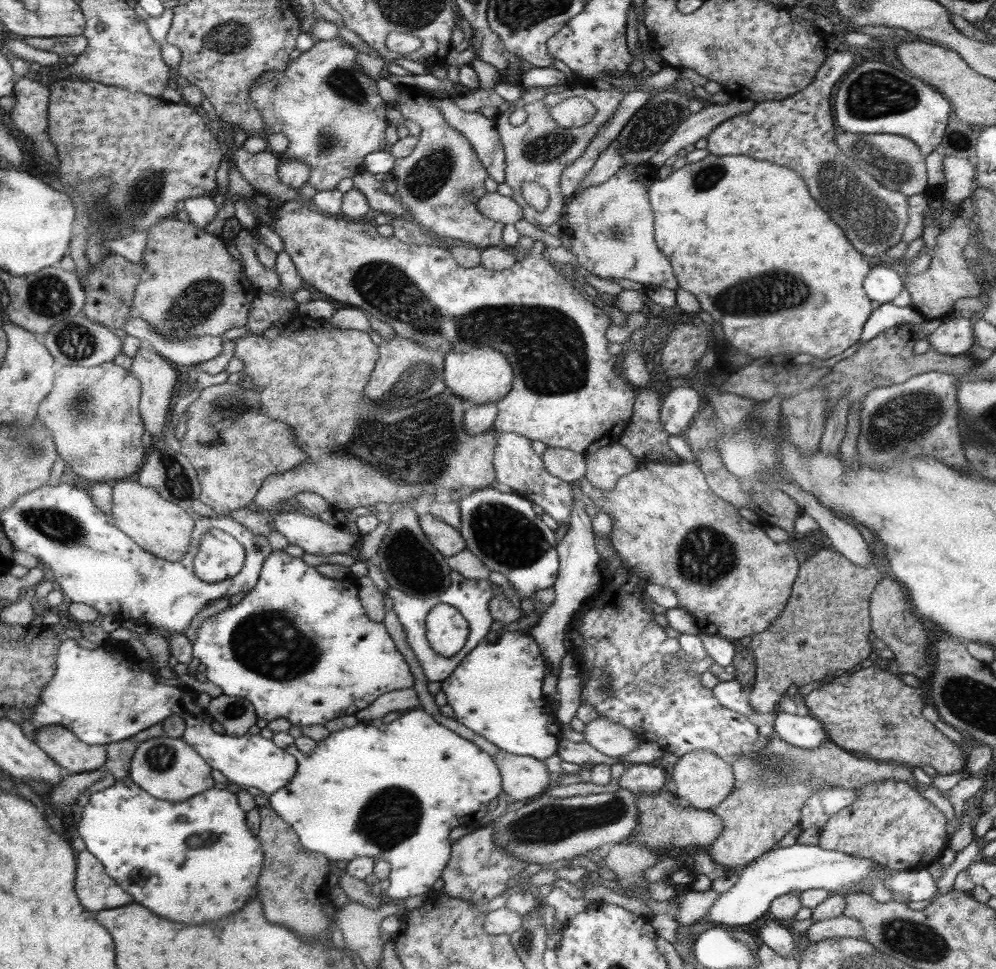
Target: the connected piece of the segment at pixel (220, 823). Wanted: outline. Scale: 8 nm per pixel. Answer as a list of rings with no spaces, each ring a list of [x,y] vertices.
[[[128,776],[118,779],[111,787],[104,788],[103,791],[90,794],[86,807],[78,810],[77,817],[80,821],[78,823],[78,834],[86,843],[86,850],[100,860],[100,864],[104,866],[104,871],[108,872],[107,876],[112,876],[116,880],[116,884],[119,884],[120,888],[124,888],[124,892],[128,892],[134,898],[134,902],[144,904],[146,908],[150,908],[152,912],[156,912],[162,918],[168,918],[174,922],[186,922],[186,924],[200,924],[200,922],[224,918],[230,912],[236,912],[254,894],[254,888],[258,890],[257,881],[264,866],[264,850],[262,850],[257,836],[252,835],[247,828],[245,812],[239,806],[236,794],[231,793],[228,789],[222,790],[215,787],[194,795],[188,800],[180,802],[180,804],[168,802],[168,800],[158,800],[154,796],[150,796]]]

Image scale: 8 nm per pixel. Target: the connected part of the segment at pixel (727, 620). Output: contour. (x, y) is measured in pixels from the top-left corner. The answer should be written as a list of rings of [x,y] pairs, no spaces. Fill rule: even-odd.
[[[687,462],[680,464],[652,463],[653,464],[650,464],[650,468],[646,468],[645,465],[642,465],[637,470],[634,470],[634,472],[620,476],[616,485],[614,485],[614,488],[610,489],[610,491],[602,491],[602,489],[594,487],[586,477],[582,477],[577,482],[580,490],[594,502],[597,509],[604,511],[614,520],[609,539],[613,547],[617,550],[617,554],[627,564],[629,571],[634,576],[644,579],[648,585],[656,584],[658,586],[664,586],[664,588],[670,588],[670,590],[674,592],[674,596],[678,598],[677,607],[683,609],[694,618],[696,626],[700,628],[702,633],[716,635],[729,641],[738,641],[744,638],[744,636],[752,636],[764,631],[764,629],[770,626],[770,623],[774,622],[774,619],[784,611],[787,600],[790,598],[792,585],[799,572],[799,563],[798,560],[796,560],[795,550],[789,545],[788,540],[775,542],[770,539],[764,530],[744,519],[744,517],[740,515],[739,509],[734,507],[732,503],[728,503],[728,501],[716,495],[715,492],[712,492],[698,464]]]

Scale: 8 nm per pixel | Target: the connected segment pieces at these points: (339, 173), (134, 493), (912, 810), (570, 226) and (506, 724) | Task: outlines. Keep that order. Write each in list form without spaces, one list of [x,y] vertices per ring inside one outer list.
[[[342,37],[330,40],[316,40],[314,46],[296,60],[288,62],[284,72],[268,72],[262,76],[260,84],[250,90],[250,99],[262,115],[263,129],[259,134],[264,138],[274,133],[288,137],[288,148],[278,154],[281,160],[300,159],[308,163],[308,182],[318,191],[334,190],[342,178],[353,178],[362,169],[367,154],[382,151],[387,144],[385,131],[389,126],[386,118],[387,103],[378,94],[376,82],[362,73],[356,63],[358,50]]]
[[[134,478],[111,483],[112,518],[120,528],[140,548],[154,556],[177,561],[184,557],[191,546],[194,517],[184,508],[166,500],[154,487],[140,485]]]
[[[890,778],[876,780],[858,788],[858,800],[848,804],[826,822],[818,846],[880,863],[887,872],[928,868],[934,859],[940,859],[940,854],[946,849],[946,824],[944,813],[917,790],[913,790],[910,784]]]
[[[649,163],[646,165],[622,165],[614,176],[602,182],[584,188],[569,198],[563,215],[563,230],[569,235],[570,251],[574,254],[583,273],[594,274],[599,278],[627,278],[643,284],[643,286],[654,286],[677,289],[678,282],[674,278],[671,264],[666,256],[656,246],[654,236],[654,212],[648,199],[648,188],[650,184],[658,179],[656,167]]]
[[[502,631],[495,642],[484,639],[458,663],[448,678],[441,682],[441,690],[447,696],[447,711],[460,724],[480,734],[498,748],[520,756],[533,756],[544,761],[556,755],[562,737],[561,722],[552,710],[552,704],[542,693],[546,665],[539,646],[529,635],[518,631]]]

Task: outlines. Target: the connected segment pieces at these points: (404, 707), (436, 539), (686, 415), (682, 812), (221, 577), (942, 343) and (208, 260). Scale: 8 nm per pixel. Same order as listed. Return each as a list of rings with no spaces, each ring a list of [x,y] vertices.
[[[410,687],[392,692],[386,691],[386,693],[376,698],[372,704],[359,710],[356,718],[358,721],[370,722],[375,718],[383,718],[389,712],[403,711],[404,714],[420,708],[423,707],[420,704],[416,690]]]
[[[430,513],[419,516],[418,522],[430,544],[445,557],[454,556],[465,549],[465,540],[459,529],[446,524]]]
[[[689,386],[674,388],[661,402],[660,424],[669,436],[682,435],[702,406],[703,402],[696,390]]]
[[[665,785],[658,796],[648,796],[642,792],[635,794],[636,805],[639,809],[639,824],[635,828],[635,834],[629,839],[631,844],[644,846],[649,850],[654,847],[686,850],[692,846],[713,845],[721,832],[724,832],[724,820],[720,819],[713,811],[687,807],[679,801],[670,785]]]
[[[210,527],[200,539],[192,568],[194,574],[207,583],[224,581],[244,566],[245,549],[232,535]]]
[[[962,316],[942,323],[928,336],[931,349],[950,356],[964,355],[976,346],[973,324]]]
[[[173,215],[160,219],[146,231],[148,241],[142,258],[146,267],[136,285],[132,304],[142,319],[154,325],[161,336],[179,340],[194,336],[221,337],[227,330],[241,328],[246,324],[251,304],[259,290],[249,281],[240,262],[228,253],[220,236],[180,221]]]

